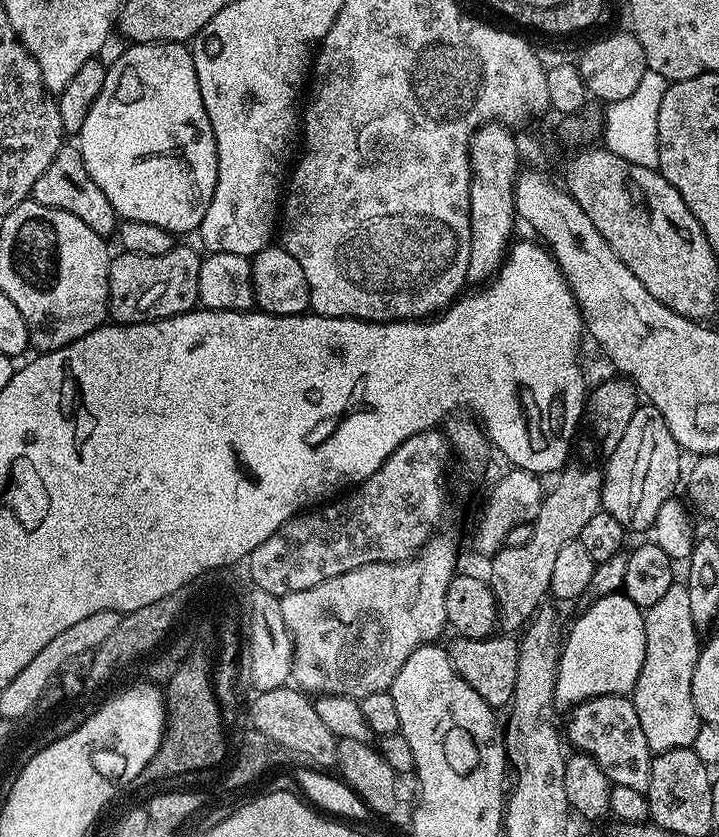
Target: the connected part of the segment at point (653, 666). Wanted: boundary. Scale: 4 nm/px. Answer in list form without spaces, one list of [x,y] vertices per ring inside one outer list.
[[[673,582],[670,590],[659,602],[654,602],[644,612],[644,633],[646,634],[646,654],[642,662],[642,670],[636,679],[636,687],[630,693],[632,705],[638,710],[638,722],[642,722],[642,734],[646,734],[646,742],[653,753],[669,752],[675,748],[693,747],[698,738],[698,730],[702,721],[694,706],[692,683],[694,682],[694,666],[700,657],[701,637],[694,626],[694,618],[690,614],[690,590],[687,583]]]

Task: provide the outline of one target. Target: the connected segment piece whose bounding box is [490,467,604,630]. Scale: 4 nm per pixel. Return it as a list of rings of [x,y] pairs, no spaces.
[[[572,468],[559,473],[556,485],[543,497],[541,508],[532,524],[530,542],[526,546],[504,546],[491,557],[490,585],[499,608],[498,624],[501,629],[523,629],[541,607],[550,590],[550,574],[554,574],[554,561],[562,546],[579,540],[586,522],[602,510],[604,473],[597,468]]]

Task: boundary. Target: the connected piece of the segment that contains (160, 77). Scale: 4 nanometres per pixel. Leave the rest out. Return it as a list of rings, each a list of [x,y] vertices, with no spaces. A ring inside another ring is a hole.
[[[180,42],[174,44],[133,43],[125,47],[122,56],[107,69],[106,82],[102,82],[102,90],[98,98],[94,98],[94,106],[90,106],[90,114],[86,114],[86,122],[82,122],[82,130],[78,133],[78,140],[80,140],[78,147],[82,154],[82,162],[86,162],[86,170],[90,178],[94,178],[98,190],[102,190],[106,198],[110,198],[110,206],[114,206],[117,217],[134,222],[154,222],[154,226],[162,226],[162,230],[173,234],[195,233],[199,229],[202,218],[206,218],[206,210],[214,198],[214,190],[218,182],[218,146],[214,138],[214,126],[210,126],[210,118],[202,102],[202,90],[198,86],[198,74],[194,70],[191,51]]]

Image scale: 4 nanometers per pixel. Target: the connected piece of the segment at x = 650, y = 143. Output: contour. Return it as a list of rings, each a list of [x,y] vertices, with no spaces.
[[[644,72],[642,82],[627,98],[611,101],[603,113],[604,130],[603,147],[609,152],[618,154],[618,158],[626,158],[634,166],[646,166],[659,169],[658,162],[658,109],[662,107],[662,98],[668,89],[669,80],[662,78],[657,72]]]

